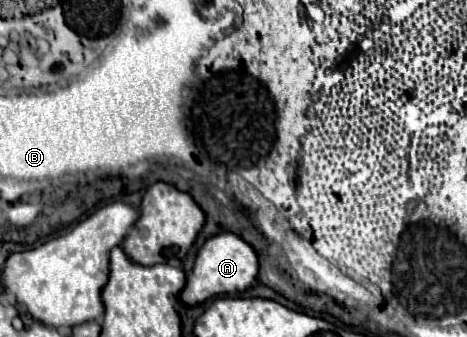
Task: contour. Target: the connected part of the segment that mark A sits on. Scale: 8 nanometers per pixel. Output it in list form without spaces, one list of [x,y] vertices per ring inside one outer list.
[[[223,232],[213,238],[209,238],[203,248],[197,254],[195,266],[191,276],[187,278],[187,284],[181,292],[181,300],[189,306],[203,304],[205,300],[219,296],[219,294],[235,294],[247,290],[259,274],[259,258],[251,244],[247,244],[243,238],[239,238],[233,232]]]

